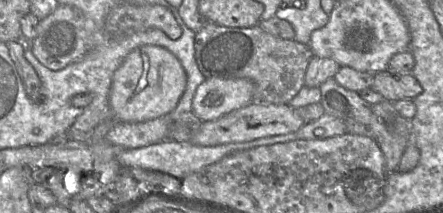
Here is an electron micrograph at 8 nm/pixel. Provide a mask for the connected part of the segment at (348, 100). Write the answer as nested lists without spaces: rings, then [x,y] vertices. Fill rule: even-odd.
[[[334,77],[319,86],[321,103],[326,114],[338,118],[346,127],[346,132],[374,139],[371,126],[375,114],[372,104],[364,101],[358,92],[339,85]]]

